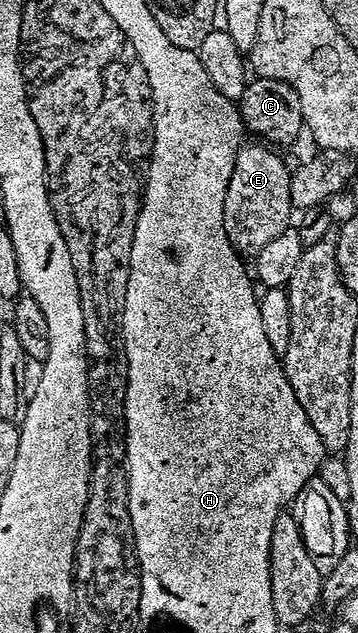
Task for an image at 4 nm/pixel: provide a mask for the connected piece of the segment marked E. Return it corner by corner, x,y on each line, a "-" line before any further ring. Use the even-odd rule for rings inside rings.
258,142
253,143
247,143
236,154
232,166
232,178
228,178
228,194
224,194
224,230
226,237
228,242
232,242
232,246
246,258
255,256
268,242
272,242
272,238
276,238
276,234
280,234
292,224
292,209
289,202
291,169
286,167
286,161
281,155
278,157
274,153
277,151
273,147
263,146

